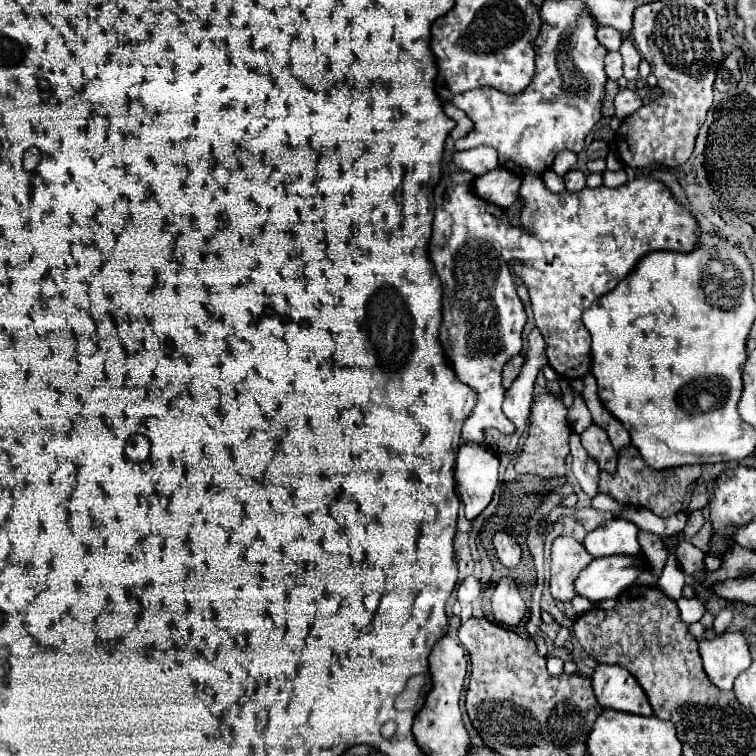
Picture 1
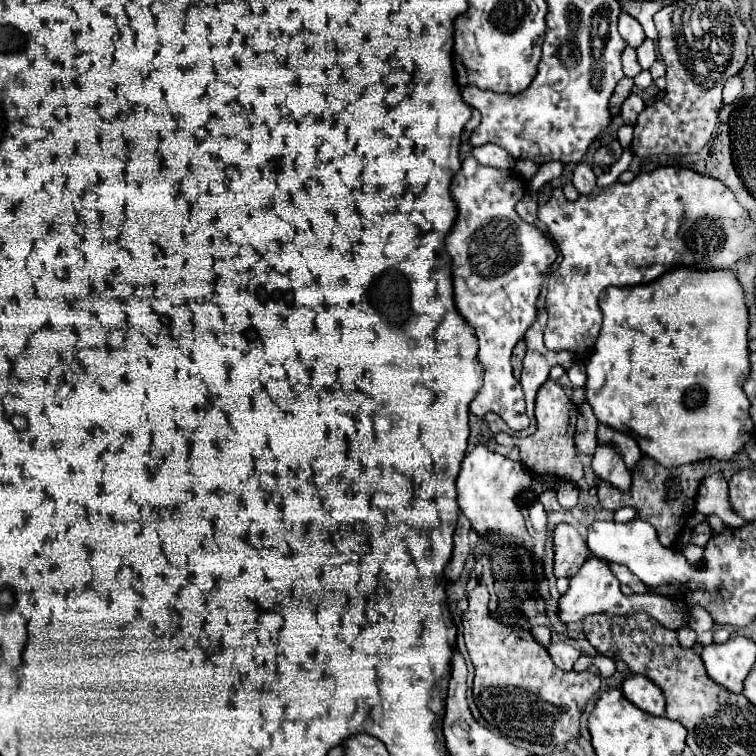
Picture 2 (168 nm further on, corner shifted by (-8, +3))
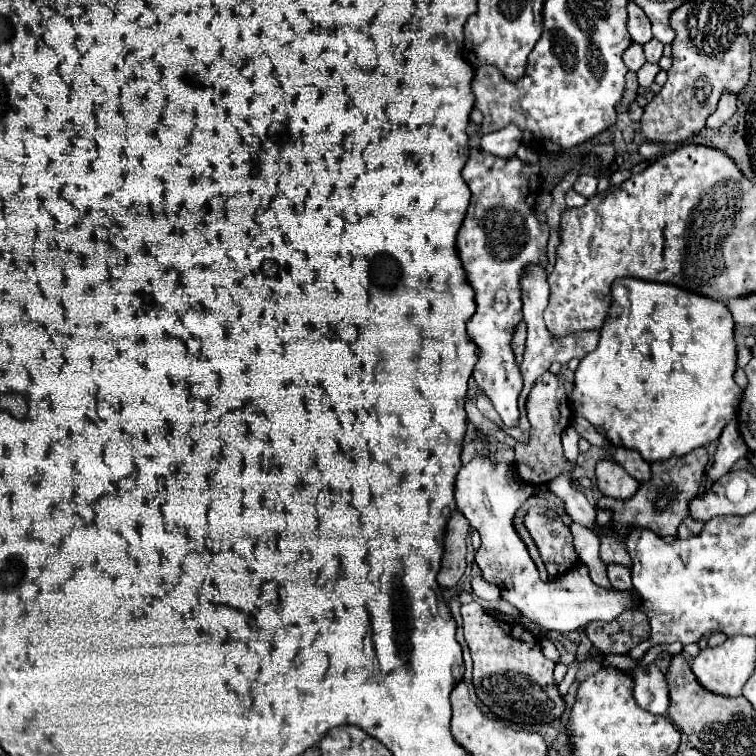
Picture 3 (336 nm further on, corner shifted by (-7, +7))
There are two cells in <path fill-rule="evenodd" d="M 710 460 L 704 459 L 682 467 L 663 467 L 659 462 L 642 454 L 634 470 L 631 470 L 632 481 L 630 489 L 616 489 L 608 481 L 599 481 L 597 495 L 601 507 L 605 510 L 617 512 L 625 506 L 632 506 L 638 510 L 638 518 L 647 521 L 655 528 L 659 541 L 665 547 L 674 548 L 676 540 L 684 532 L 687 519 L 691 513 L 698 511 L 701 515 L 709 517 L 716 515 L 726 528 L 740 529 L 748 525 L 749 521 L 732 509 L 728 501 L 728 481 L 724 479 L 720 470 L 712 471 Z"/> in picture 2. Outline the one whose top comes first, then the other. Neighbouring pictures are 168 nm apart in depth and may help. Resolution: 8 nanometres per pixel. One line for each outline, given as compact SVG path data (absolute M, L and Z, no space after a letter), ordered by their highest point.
M642 454L634 470L631 470L632 481L630 489L616 489L608 481L599 481L597 495L601 507L605 510L617 512L625 506L632 506L638 510L638 518L647 521L655 528L659 541L665 547L674 548L676 540L684 532L687 519L691 517L695 509L695 499L699 487L708 474L711 473L710 460L704 459L696 463L690 463L682 467L663 467L659 462Z
M715 470L711 471L708 477L703 479L695 502L696 511L705 517L716 515L726 525L726 528L740 529L750 523L743 520L743 517L732 509L728 501L728 481L724 479L720 470L716 473Z

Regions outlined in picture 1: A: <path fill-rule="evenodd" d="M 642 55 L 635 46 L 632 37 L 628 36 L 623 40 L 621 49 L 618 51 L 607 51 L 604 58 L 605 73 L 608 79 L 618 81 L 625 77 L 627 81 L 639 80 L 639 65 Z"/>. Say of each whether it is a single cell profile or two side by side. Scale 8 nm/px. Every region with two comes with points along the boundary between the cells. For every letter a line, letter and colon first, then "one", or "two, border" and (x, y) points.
A: two, border (617, 51), (621, 56), (624, 76)

